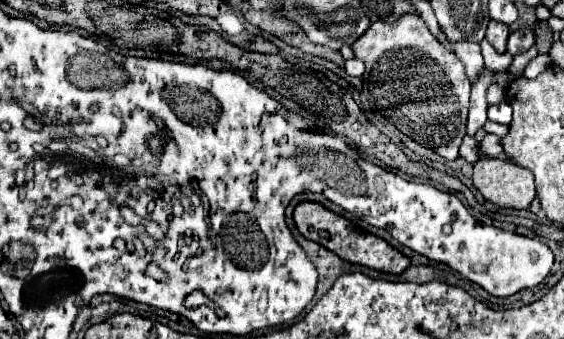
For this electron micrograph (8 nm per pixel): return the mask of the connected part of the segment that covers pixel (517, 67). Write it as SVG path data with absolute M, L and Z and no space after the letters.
M533 45L531 50L527 50L527 52L523 54L517 54L517 56L513 58L513 62L511 62L511 66L507 68L507 72L511 72L513 76L521 76L521 74L523 74L523 70L525 70L525 66L527 66L527 62L529 62L531 58L535 58L537 55L538 49Z

